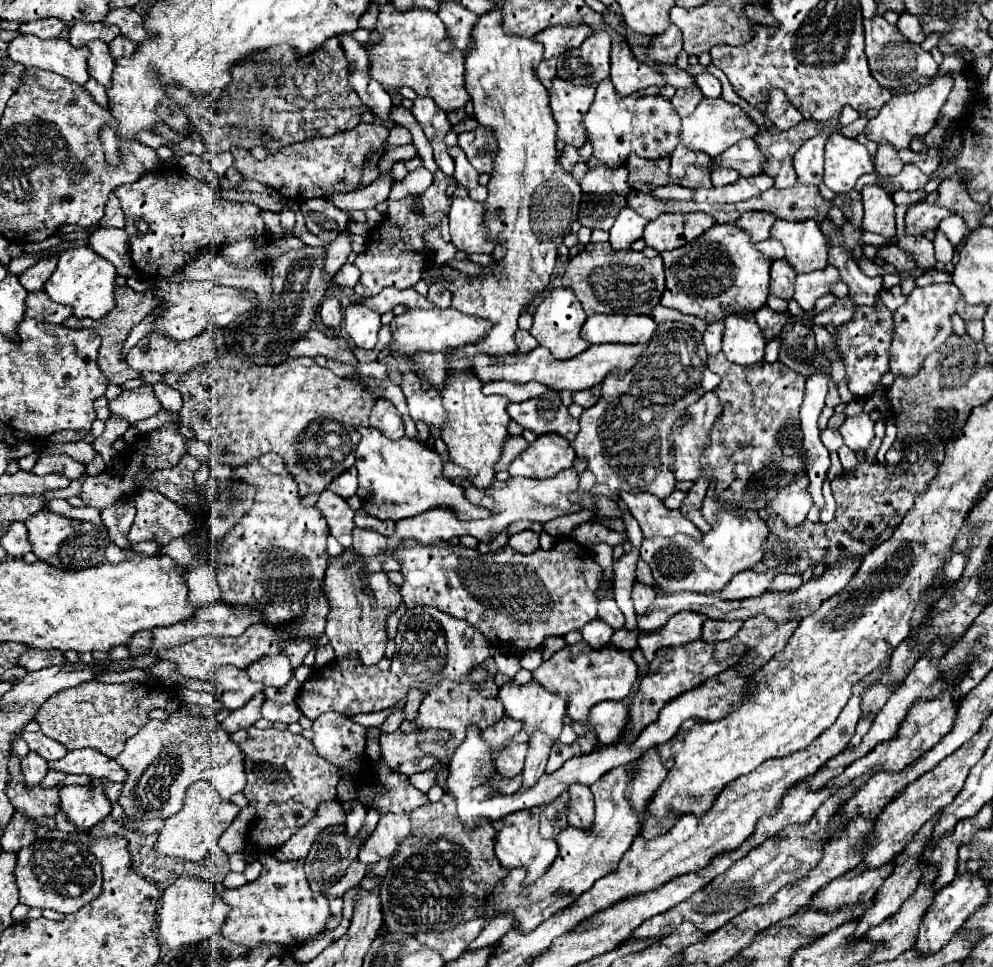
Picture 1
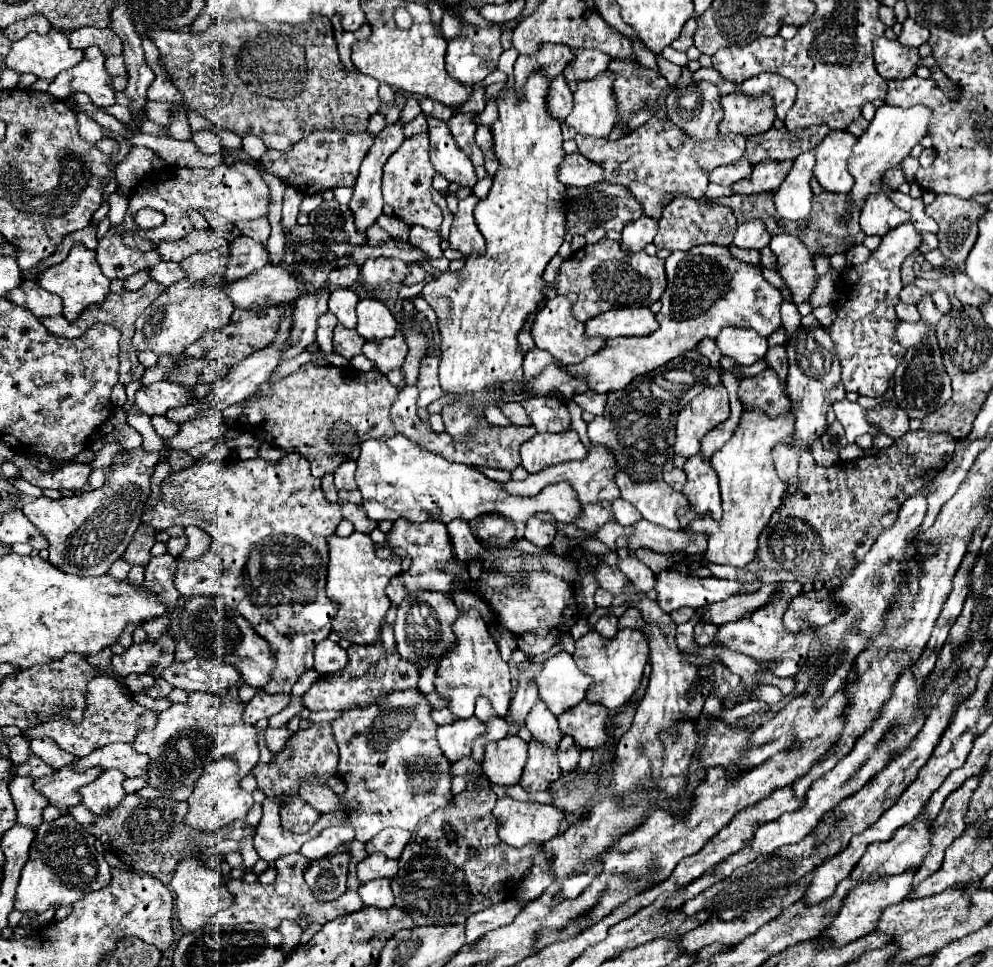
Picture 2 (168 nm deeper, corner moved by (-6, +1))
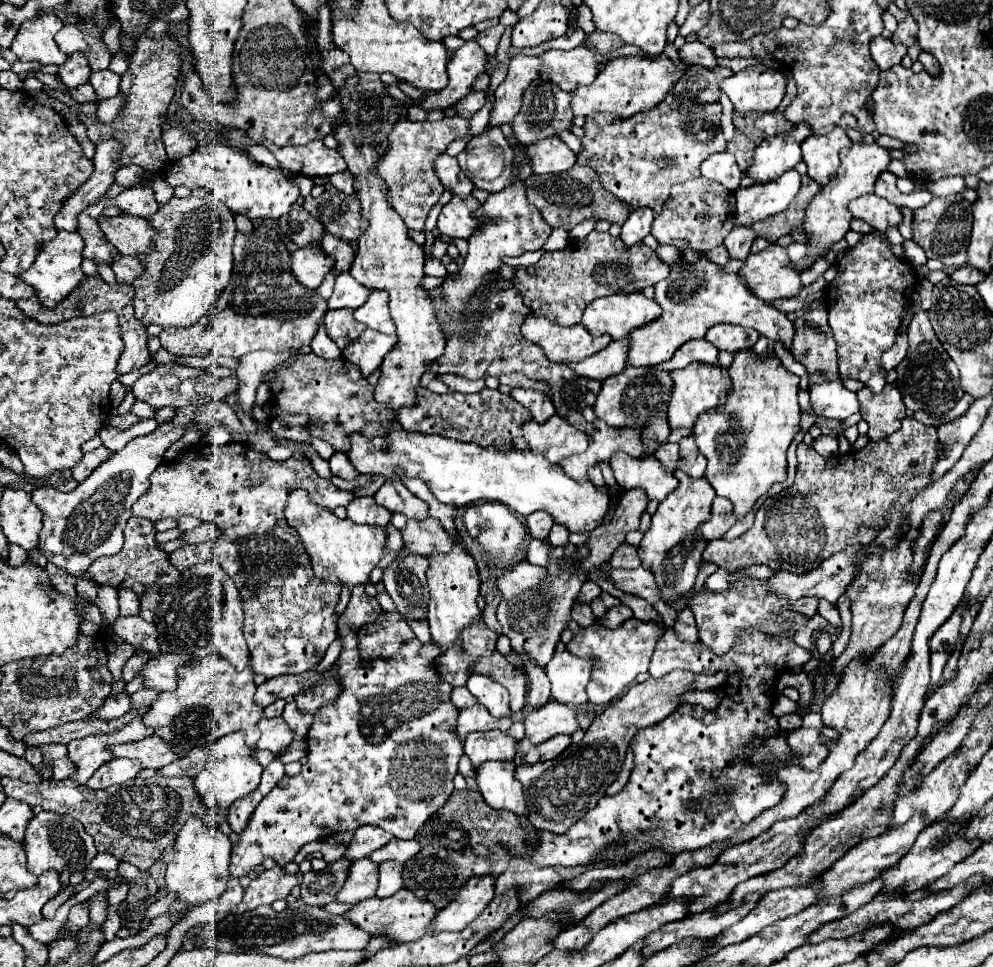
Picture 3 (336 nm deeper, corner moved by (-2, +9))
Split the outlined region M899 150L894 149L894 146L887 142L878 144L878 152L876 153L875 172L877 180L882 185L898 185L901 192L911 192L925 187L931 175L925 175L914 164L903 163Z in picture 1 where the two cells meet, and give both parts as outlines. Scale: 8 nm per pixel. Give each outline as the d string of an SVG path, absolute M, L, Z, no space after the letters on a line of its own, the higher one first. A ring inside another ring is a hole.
M880 142L875 157L875 172L883 176L897 175L905 164L898 153L899 150L894 149L890 143Z
M904 164L904 168L898 172L897 175L883 176L878 174L877 180L882 183L882 185L898 185L901 192L911 192L925 187L928 183L931 175L925 175L920 169L914 164Z

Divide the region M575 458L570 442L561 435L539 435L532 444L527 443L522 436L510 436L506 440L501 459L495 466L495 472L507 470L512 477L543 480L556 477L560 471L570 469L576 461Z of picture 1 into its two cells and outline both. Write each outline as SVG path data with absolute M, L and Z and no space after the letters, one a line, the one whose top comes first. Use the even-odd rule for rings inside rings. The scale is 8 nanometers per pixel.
M539 435L526 451L510 463L507 471L512 477L543 480L570 469L575 458L570 442L561 435Z
M510 436L505 443L505 450L502 452L499 463L495 466L495 472L509 469L510 463L518 458L526 449L529 443L522 436Z

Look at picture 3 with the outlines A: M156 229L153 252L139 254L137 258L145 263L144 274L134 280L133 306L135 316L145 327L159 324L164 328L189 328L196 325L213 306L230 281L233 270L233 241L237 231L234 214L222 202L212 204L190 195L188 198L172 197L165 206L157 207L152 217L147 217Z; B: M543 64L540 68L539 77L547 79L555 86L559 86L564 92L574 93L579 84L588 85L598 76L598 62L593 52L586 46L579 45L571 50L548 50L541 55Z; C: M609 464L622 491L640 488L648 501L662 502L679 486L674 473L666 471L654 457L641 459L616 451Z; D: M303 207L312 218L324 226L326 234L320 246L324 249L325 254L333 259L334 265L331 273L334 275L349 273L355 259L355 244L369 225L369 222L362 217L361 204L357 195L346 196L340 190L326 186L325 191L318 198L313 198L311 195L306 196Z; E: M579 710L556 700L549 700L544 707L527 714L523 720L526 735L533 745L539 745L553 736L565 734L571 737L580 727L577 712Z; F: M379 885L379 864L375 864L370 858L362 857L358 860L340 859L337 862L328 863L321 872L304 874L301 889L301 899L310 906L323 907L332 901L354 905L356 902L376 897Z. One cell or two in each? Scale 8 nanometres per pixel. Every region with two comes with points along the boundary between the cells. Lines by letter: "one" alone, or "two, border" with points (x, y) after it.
A: one
B: one
C: one
D: two, border (326, 233), (332, 233), (354, 244)
E: one
F: two, border (351, 861), (341, 888), (335, 894), (335, 900)

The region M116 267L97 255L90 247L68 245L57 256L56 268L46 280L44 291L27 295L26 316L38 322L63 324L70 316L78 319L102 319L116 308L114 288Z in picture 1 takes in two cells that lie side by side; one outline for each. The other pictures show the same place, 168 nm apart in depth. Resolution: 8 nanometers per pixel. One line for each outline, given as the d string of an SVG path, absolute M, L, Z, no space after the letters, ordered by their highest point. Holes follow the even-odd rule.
M68 245L57 256L56 268L46 280L44 291L52 301L73 309L72 316L83 319L102 319L116 308L114 288L117 284L116 267L97 255L90 247L71 247Z
M45 291L27 295L26 308L25 317L48 324L63 324L73 313L70 306L52 301Z

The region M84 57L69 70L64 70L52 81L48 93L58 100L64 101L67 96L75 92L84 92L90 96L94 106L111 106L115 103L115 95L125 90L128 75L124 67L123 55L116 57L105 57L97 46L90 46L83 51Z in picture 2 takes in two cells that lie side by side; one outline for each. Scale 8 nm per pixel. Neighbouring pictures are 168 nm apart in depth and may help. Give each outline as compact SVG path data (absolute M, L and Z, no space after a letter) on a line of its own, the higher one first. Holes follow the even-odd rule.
M90 46L83 51L84 57L69 70L64 70L52 81L48 93L64 101L75 92L84 92L90 96L94 106L111 106L115 103L114 89L110 77L104 68L105 56L97 46Z
M123 55L105 57L104 68L108 72L110 84L112 89L114 89L114 93L118 94L124 91L127 85L128 75L124 67Z

